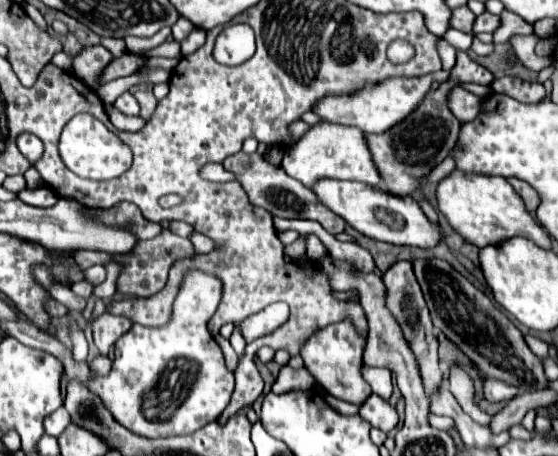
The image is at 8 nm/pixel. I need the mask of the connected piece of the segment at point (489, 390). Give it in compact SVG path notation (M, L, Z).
M492 377L484 379L484 397L488 401L508 401L514 395L516 395L516 387L502 383L498 379L492 379Z

